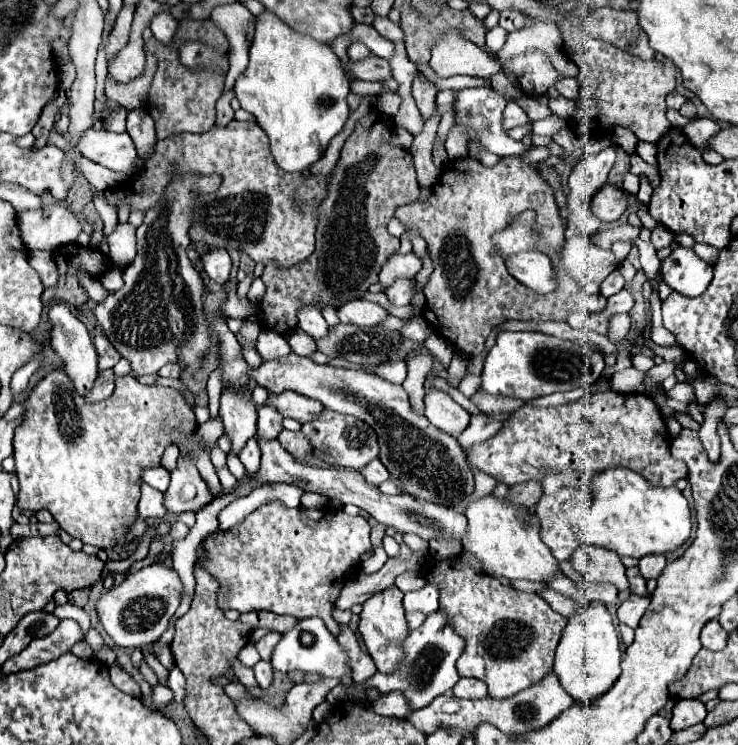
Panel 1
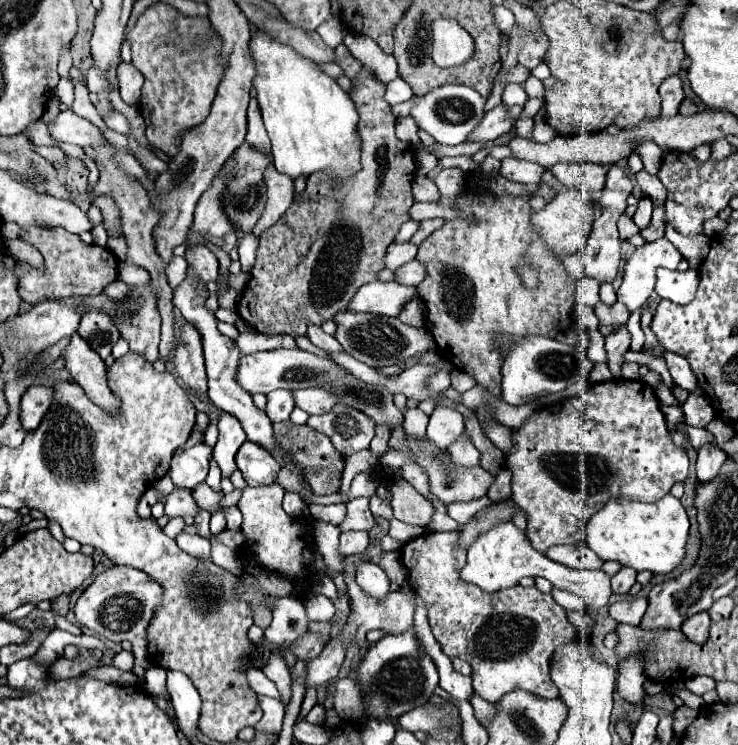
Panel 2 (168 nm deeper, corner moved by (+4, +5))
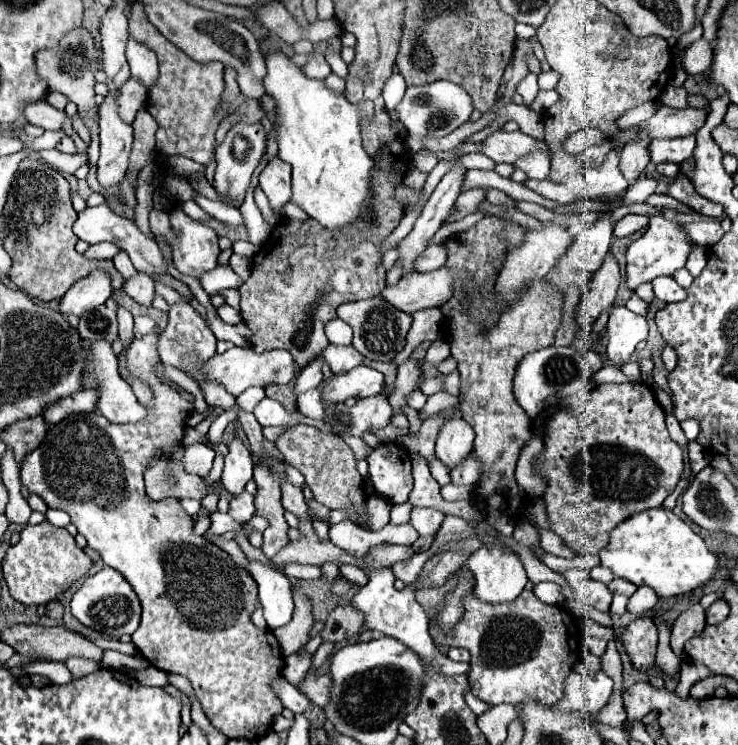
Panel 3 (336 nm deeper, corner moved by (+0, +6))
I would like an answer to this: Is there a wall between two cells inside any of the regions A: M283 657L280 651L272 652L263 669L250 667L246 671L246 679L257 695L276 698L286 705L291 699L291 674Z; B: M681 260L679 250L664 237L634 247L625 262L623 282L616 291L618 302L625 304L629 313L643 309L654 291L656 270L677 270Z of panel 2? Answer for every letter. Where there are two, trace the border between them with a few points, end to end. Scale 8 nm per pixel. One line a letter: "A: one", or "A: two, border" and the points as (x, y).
A: two, border (262, 669), (261, 671), (276, 686), (281, 700)
B: one

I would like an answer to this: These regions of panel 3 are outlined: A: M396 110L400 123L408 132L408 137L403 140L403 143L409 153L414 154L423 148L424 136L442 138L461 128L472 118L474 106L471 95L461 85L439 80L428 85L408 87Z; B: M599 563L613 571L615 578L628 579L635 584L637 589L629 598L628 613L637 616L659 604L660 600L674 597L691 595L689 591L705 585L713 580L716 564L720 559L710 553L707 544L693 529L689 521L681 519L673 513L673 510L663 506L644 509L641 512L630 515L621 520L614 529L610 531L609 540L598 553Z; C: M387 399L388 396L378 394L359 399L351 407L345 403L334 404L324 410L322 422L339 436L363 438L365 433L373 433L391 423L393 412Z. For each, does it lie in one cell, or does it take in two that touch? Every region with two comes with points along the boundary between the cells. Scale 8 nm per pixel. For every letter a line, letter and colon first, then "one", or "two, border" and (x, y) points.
A: one
B: two, border (637, 588), (641, 584), (648, 585), (660, 599)
C: one

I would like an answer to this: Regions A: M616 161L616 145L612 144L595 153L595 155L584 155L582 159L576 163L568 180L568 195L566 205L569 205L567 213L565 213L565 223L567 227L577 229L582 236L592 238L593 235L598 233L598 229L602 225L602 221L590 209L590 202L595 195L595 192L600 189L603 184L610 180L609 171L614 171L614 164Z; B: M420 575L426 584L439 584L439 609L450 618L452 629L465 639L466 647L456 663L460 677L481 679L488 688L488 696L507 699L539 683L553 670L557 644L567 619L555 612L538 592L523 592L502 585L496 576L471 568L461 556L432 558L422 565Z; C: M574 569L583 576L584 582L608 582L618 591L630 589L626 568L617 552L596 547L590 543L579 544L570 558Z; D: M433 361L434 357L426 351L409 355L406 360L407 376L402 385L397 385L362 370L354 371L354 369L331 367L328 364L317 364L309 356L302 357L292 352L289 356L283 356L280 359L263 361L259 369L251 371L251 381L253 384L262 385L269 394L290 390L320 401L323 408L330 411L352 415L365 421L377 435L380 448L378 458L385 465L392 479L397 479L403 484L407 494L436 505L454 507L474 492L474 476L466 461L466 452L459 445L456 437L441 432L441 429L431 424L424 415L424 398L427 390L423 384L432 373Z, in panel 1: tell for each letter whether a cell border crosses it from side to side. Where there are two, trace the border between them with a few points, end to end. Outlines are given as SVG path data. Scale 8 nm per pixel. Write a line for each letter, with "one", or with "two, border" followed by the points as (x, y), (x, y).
A: one
B: one
C: one
D: two, border (402, 385), (408, 396), (410, 406), (417, 413), (423, 414)

